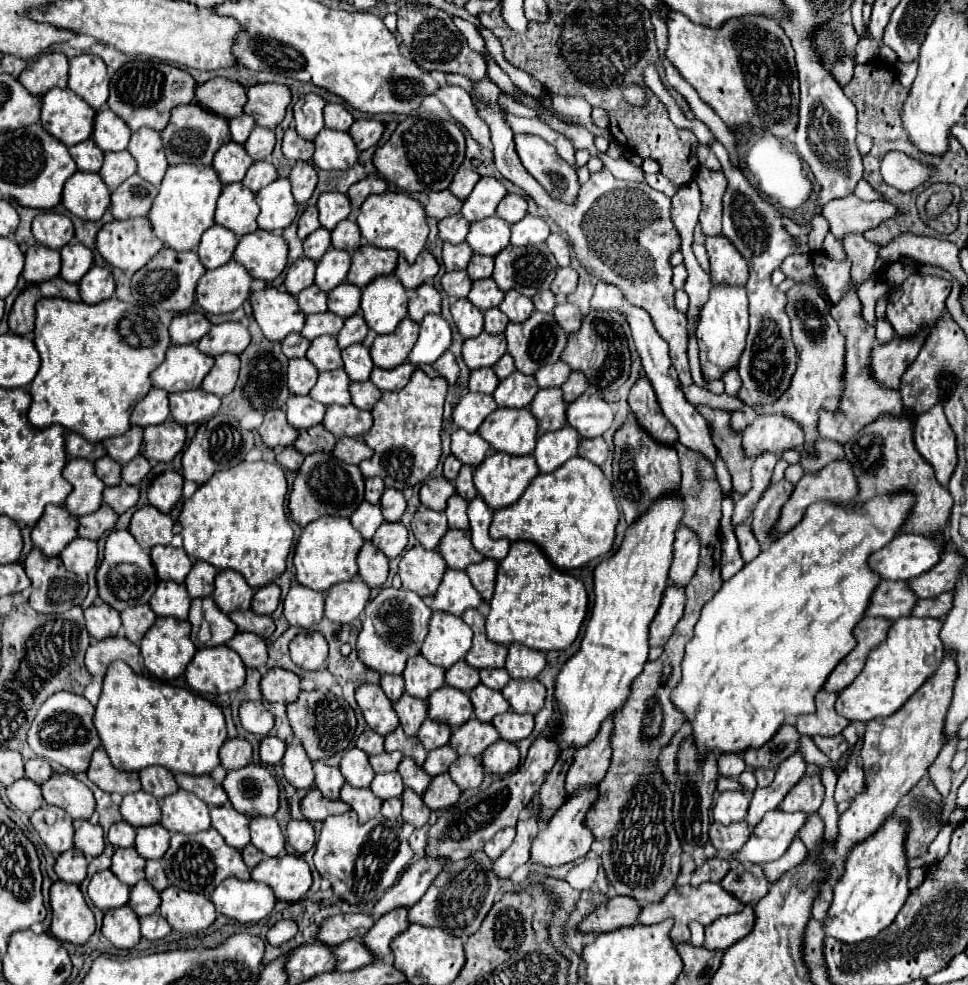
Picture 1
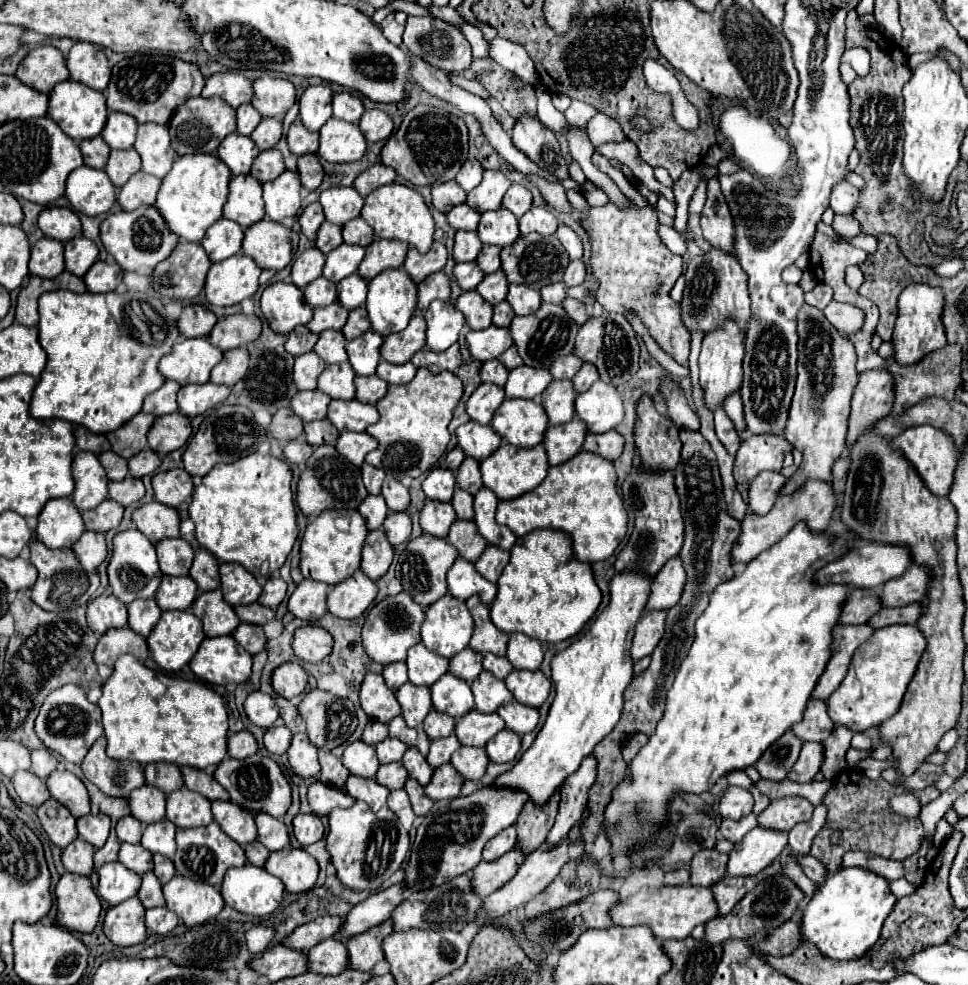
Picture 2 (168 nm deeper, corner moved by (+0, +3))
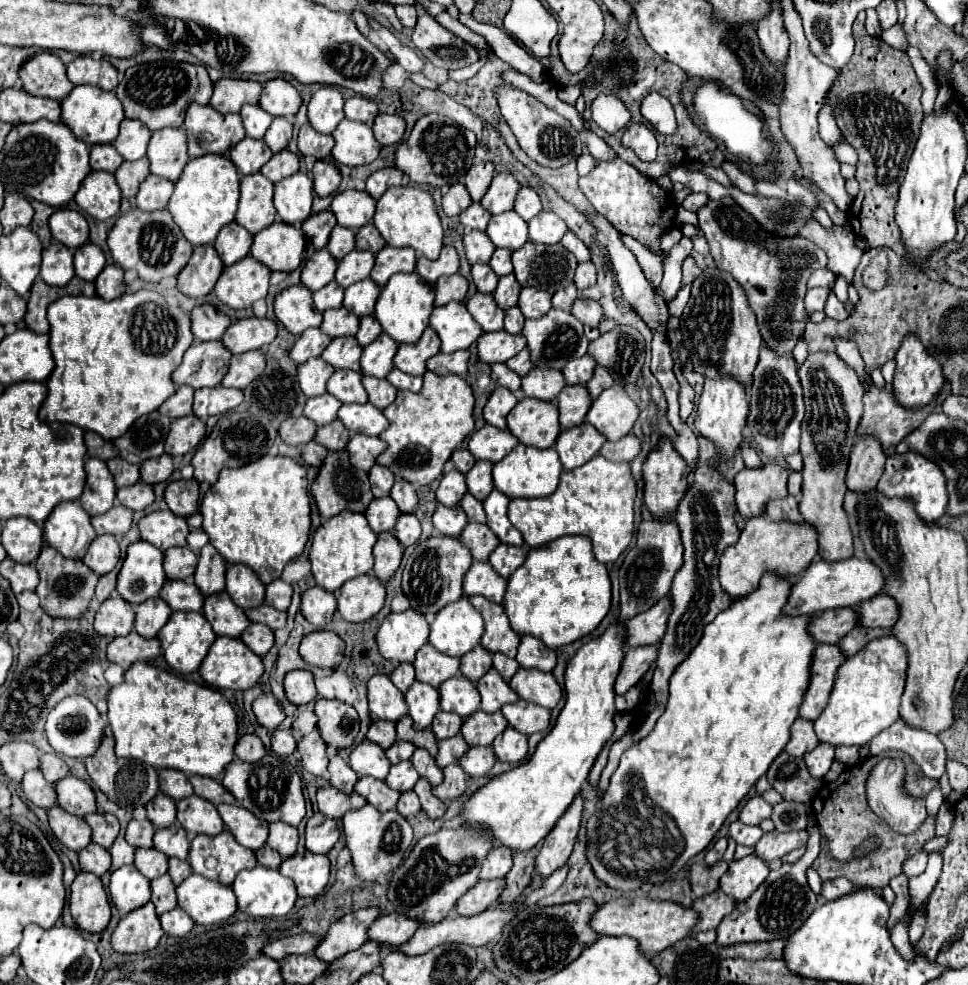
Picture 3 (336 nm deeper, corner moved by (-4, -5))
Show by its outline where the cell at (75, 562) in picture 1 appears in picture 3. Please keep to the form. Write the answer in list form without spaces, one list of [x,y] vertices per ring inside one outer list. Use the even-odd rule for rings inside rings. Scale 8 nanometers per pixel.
[[[96,536],[90,550],[84,556],[86,566],[90,566],[98,576],[108,574],[120,560],[120,546],[114,536]]]

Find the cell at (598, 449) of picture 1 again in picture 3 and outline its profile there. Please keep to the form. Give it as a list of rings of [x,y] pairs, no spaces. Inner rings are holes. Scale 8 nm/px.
[[[628,434],[618,442],[606,442],[600,454],[612,462],[632,462],[640,454],[640,448],[640,440],[634,434]]]

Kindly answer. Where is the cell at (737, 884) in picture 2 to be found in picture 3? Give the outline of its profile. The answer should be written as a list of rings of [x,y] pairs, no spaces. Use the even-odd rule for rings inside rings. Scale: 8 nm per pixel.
[[[716,890],[714,894],[708,894],[704,898],[696,898],[692,902],[692,910],[696,910],[700,914],[698,924],[692,928],[692,934],[698,934],[700,930],[716,930],[720,920],[730,914],[734,910],[734,900],[730,896],[726,896],[722,890]]]

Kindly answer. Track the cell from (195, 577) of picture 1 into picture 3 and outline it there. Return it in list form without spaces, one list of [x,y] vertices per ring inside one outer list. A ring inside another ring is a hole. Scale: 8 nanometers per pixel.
[[[206,544],[200,552],[198,568],[194,574],[196,586],[202,590],[204,596],[216,594],[224,590],[224,576],[226,576],[226,560],[218,554],[218,550]]]

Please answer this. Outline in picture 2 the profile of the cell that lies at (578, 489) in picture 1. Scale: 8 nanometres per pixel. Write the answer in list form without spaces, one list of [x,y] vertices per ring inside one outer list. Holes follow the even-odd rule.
[[[578,452],[568,462],[550,466],[548,476],[534,490],[510,502],[498,502],[496,522],[508,526],[516,536],[526,536],[538,528],[566,532],[572,538],[574,556],[580,562],[592,564],[612,556],[626,534],[628,516],[616,492],[616,472],[612,462],[598,454]]]

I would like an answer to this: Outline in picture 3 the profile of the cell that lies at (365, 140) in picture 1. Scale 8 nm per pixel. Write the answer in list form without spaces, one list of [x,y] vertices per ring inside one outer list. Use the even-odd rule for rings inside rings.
[[[378,114],[374,120],[374,136],[382,146],[398,144],[406,130],[406,120],[402,116],[390,116],[390,114]]]

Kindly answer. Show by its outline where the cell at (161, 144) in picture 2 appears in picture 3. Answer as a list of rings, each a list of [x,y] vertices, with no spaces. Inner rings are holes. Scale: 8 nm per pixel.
[[[162,128],[152,132],[148,144],[150,172],[176,182],[190,160],[186,150],[186,130],[184,128]]]

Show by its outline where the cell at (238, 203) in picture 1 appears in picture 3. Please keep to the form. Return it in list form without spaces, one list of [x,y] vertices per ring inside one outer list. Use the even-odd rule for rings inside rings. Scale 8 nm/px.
[[[260,172],[242,178],[236,222],[250,230],[250,234],[258,234],[276,220],[272,192],[274,184]]]

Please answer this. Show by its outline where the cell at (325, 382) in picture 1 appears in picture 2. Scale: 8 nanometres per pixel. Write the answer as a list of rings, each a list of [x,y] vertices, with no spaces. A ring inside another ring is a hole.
[[[348,362],[326,366],[318,376],[318,390],[328,394],[332,400],[352,400],[354,398],[354,370]]]

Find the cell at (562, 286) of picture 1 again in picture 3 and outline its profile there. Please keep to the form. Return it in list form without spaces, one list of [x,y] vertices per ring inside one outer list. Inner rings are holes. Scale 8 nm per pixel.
[[[592,260],[578,264],[576,276],[574,276],[574,284],[578,286],[578,290],[586,290],[586,288],[596,284],[596,268],[594,268]]]

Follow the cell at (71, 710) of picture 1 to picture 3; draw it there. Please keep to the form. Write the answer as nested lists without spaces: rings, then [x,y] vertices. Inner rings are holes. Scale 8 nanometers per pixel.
[[[70,696],[70,698],[64,698],[60,704],[56,704],[56,708],[48,714],[46,734],[48,734],[50,746],[58,754],[72,756],[72,758],[88,758],[96,752],[96,748],[102,742],[104,720],[96,710],[96,706],[86,696]]]

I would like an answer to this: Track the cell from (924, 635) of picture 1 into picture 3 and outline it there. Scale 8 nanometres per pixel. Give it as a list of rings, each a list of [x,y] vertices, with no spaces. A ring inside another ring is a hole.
[[[894,636],[870,640],[858,654],[844,660],[824,712],[814,720],[820,742],[830,746],[864,746],[898,718],[900,696],[906,682],[906,650]]]

